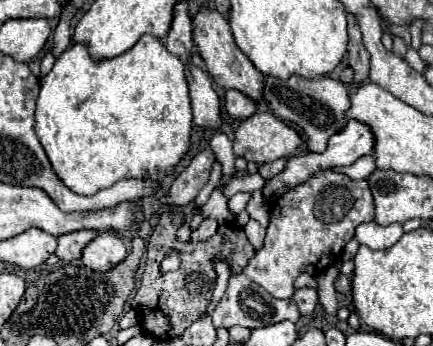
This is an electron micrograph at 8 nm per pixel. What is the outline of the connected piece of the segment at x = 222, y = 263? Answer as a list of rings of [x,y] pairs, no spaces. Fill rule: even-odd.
[[[217,255],[214,259],[214,269],[216,269],[218,279],[216,279],[216,287],[214,287],[214,293],[212,293],[212,303],[208,307],[208,315],[214,309],[214,305],[220,301],[224,291],[226,291],[226,285],[228,285],[228,279],[230,279],[230,263],[228,263],[228,259]]]

